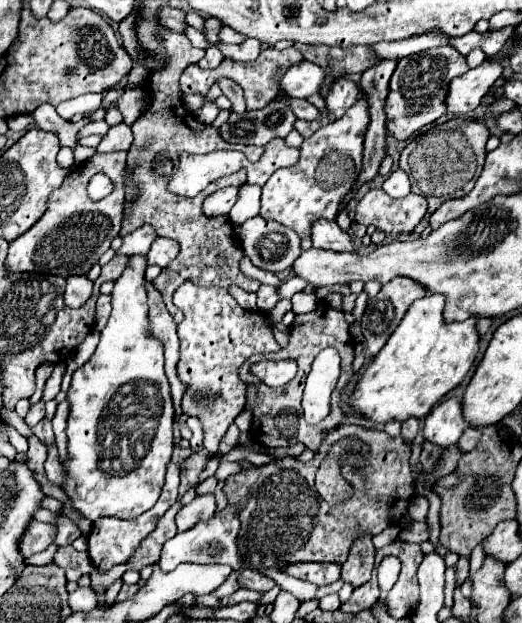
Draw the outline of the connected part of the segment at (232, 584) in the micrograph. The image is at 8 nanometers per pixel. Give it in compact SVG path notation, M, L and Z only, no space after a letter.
M233 571L229 577L227 577L227 581L217 589L217 593L213 593L215 597L225 597L225 595L231 595L231 593L235 593L237 589L241 589L239 587L239 573L237 571Z

